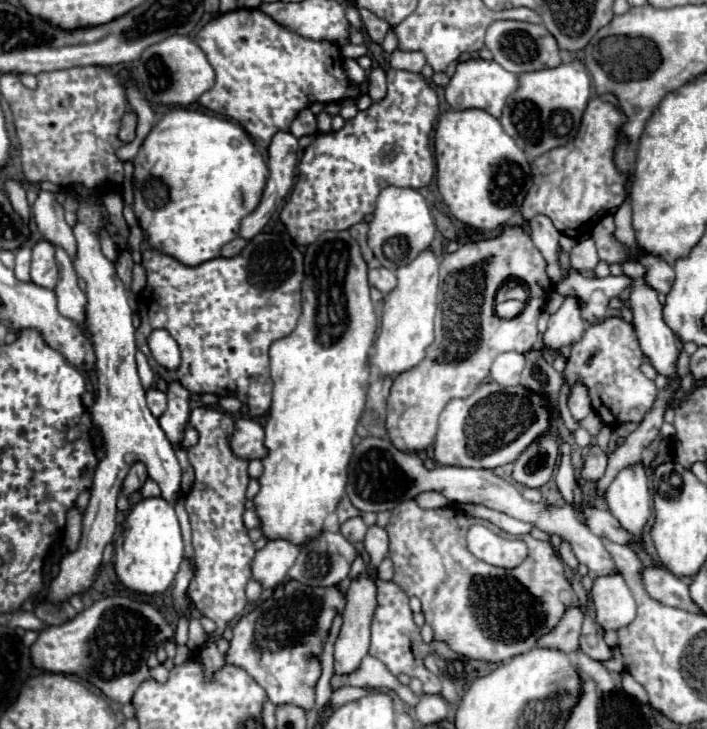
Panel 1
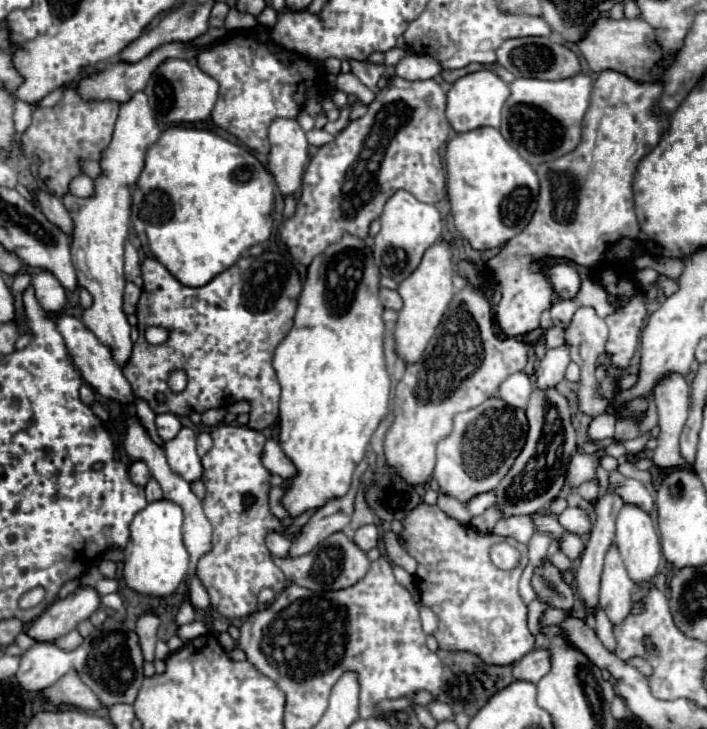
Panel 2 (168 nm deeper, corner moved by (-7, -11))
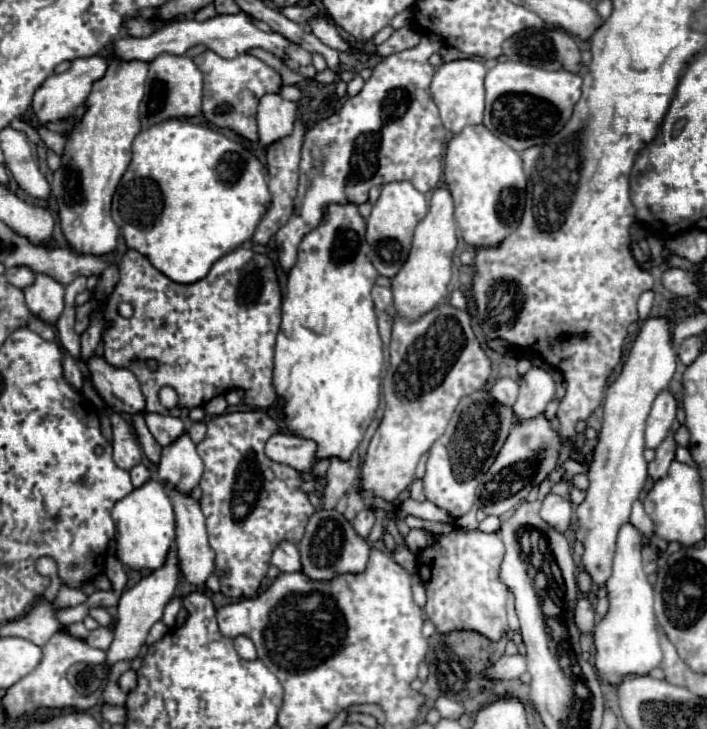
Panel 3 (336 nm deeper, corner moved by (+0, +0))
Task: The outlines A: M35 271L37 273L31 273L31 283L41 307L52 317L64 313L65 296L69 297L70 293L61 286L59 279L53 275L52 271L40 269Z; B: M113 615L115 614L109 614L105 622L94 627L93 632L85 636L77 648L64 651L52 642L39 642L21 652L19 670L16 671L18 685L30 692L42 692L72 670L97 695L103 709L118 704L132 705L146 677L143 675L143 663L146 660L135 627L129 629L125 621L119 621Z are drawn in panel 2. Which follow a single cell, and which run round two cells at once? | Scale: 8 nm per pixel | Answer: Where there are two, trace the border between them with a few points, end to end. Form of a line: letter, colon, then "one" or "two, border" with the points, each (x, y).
A: one
B: one

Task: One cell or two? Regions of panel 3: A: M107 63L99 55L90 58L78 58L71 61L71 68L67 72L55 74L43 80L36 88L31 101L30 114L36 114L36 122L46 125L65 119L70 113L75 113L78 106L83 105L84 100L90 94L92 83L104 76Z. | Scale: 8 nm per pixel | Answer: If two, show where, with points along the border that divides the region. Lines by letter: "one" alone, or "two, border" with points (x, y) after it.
A: one

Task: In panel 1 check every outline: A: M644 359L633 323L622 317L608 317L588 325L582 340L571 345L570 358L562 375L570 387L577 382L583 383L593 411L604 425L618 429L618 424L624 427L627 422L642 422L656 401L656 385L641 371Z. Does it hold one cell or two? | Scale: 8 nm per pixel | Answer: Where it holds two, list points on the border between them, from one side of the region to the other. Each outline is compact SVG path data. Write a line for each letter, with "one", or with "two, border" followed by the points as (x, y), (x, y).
A: one

